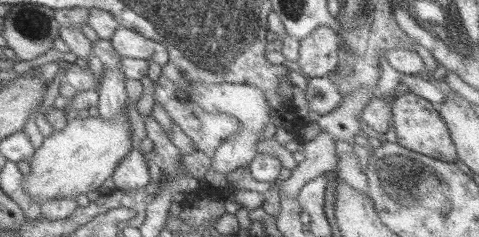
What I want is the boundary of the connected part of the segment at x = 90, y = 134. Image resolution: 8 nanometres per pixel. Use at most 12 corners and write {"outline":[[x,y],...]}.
{"outline":[[125,80],[117,119],[79,116],[43,138],[21,190],[40,205],[87,194],[132,146]]}

